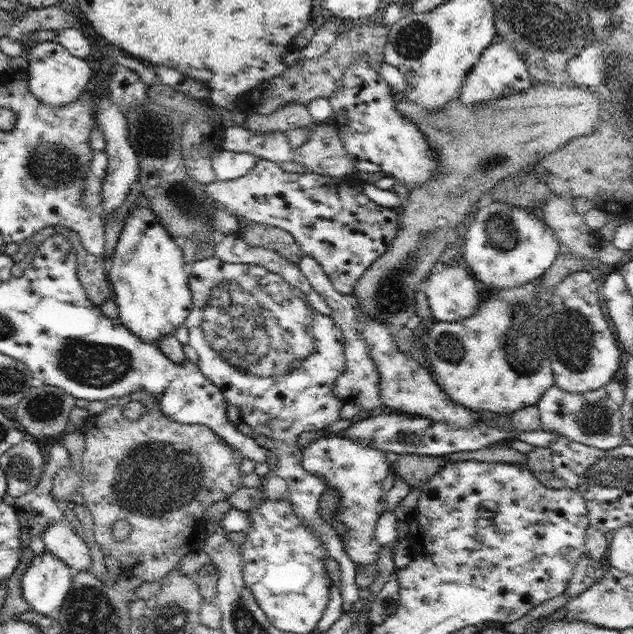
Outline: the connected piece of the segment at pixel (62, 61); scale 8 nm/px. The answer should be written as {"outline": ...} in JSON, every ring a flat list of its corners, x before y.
{"outline":[[58,40,39,43,33,42,33,45,29,47,29,66,27,71,29,76,28,87,31,93,33,93,37,99,41,99,41,101,47,103,47,105,53,105,53,107,67,105,79,99,81,93,85,92,85,87,91,84,91,80,93,80,93,75,95,74,84,59,69,53]]}

